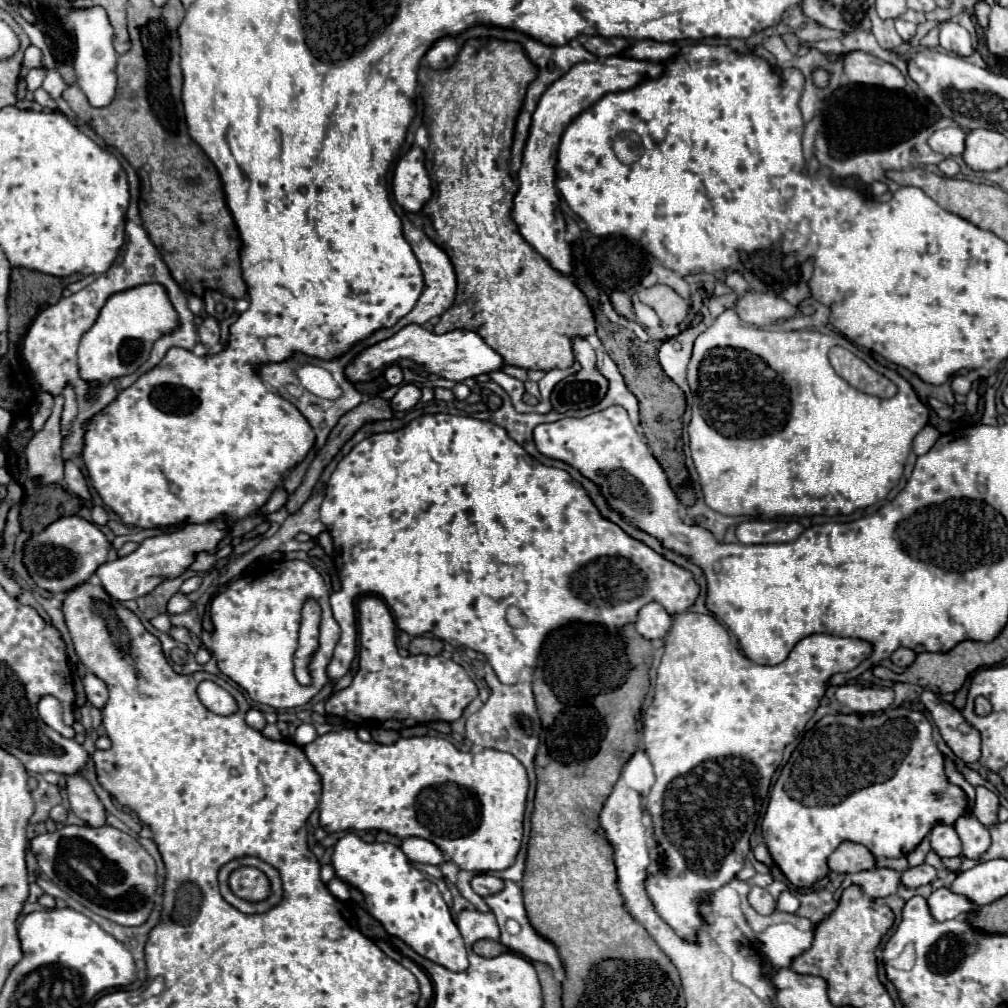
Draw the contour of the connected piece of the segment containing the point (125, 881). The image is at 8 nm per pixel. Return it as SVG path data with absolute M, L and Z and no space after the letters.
M63 826L29 840L43 874L73 900L121 926L141 926L155 908L157 866L137 838L113 826Z

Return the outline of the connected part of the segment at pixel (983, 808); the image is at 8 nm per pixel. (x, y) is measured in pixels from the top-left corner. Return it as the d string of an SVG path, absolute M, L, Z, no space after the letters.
M979 786L975 806L973 806L973 814L977 816L977 820L981 820L981 824L985 824L985 826L991 826L993 822L997 822L997 812L999 812L997 794Z

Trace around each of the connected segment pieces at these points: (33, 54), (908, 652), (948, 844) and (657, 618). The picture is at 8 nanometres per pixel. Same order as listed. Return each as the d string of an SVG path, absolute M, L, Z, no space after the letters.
M29 46L25 50L23 66L27 66L27 68L41 68L43 66L43 52L37 46Z
M899 648L899 650L893 652L891 660L893 660L897 666L909 666L909 664L913 664L915 656L917 656L917 654L915 654L911 648Z
M939 822L939 824L931 830L929 840L931 840L931 848L933 848L941 858L951 858L951 856L959 856L959 854L961 854L961 840L959 840L955 828L949 826L949 824Z
M649 602L639 610L635 626L637 626L637 632L647 640L663 638L671 628L671 616L661 604Z

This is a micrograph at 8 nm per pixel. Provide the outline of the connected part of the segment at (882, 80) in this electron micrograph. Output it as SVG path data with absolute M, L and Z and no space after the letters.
M845 52L841 54L841 58L843 70L851 82L885 86L891 90L905 88L905 76L891 62L865 52Z

